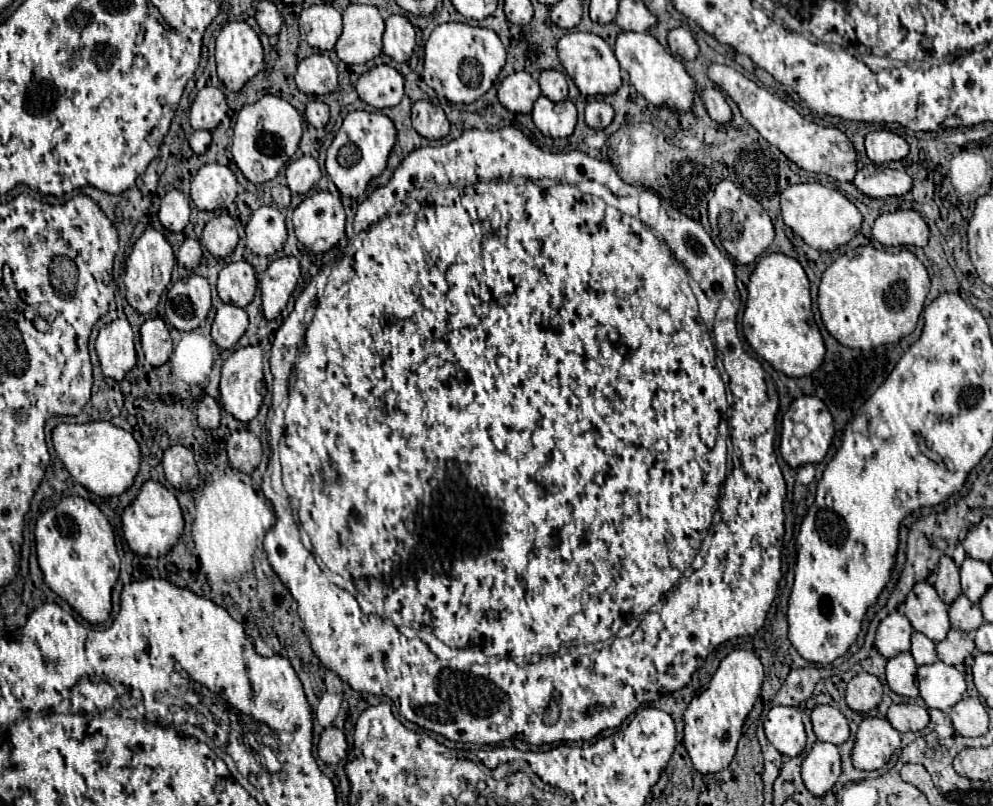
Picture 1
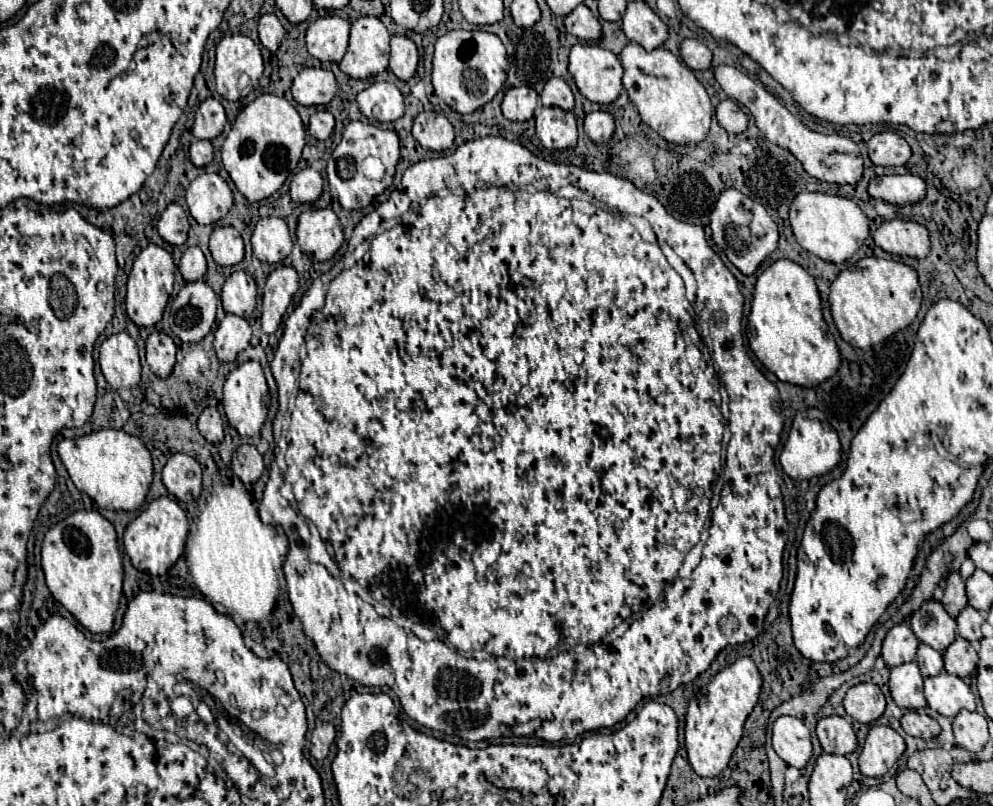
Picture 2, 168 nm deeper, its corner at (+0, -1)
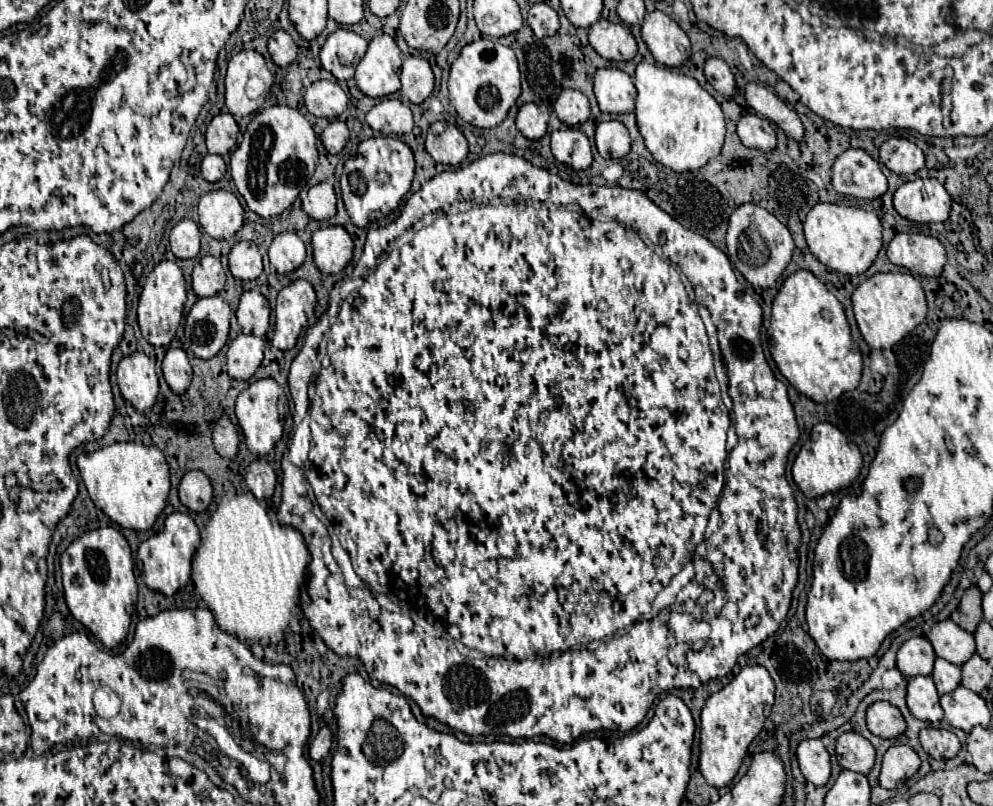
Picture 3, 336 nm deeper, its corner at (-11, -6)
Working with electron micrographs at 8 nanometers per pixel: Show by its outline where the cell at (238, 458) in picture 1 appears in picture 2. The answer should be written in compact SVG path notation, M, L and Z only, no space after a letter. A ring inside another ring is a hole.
M243 444L233 454L233 472L241 478L243 484L253 484L261 478L265 470L263 456L253 444Z

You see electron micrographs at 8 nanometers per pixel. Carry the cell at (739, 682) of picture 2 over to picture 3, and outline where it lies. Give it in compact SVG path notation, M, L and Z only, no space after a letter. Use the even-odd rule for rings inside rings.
M746 665L718 693L710 695L700 715L700 773L708 785L722 789L738 773L752 739L762 731L774 703L774 681L760 665Z

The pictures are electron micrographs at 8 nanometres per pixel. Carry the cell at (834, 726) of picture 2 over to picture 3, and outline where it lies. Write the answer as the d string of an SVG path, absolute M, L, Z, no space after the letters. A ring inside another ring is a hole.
M848 731L836 739L836 759L842 769L868 775L868 771L874 765L876 751L866 737L854 731Z

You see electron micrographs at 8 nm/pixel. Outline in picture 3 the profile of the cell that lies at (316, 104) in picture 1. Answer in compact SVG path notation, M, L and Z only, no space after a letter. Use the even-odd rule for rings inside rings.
M332 121L326 129L324 129L324 133L320 135L322 137L322 143L324 143L324 147L326 147L326 151L328 153L340 153L342 151L342 147L346 145L346 141L348 141L348 127L346 127L346 123L342 123L342 121Z

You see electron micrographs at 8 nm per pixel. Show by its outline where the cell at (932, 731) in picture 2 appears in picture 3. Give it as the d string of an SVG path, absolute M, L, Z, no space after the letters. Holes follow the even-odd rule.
M926 727L920 731L920 743L924 751L934 759L952 759L960 751L958 737L948 729Z

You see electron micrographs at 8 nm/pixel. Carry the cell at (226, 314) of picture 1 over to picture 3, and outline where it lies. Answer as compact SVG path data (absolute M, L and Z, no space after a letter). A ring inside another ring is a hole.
M240 333L228 347L226 365L228 375L234 379L250 379L262 363L264 339L256 335Z

